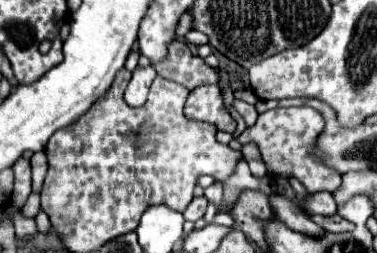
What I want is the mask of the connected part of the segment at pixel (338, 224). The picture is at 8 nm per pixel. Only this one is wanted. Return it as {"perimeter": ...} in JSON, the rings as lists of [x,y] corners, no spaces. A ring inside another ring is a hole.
{"perimeter":[[[311,215],[311,219],[325,231],[333,231],[333,233],[343,233],[343,231],[353,231],[355,225],[347,219],[343,219],[341,215]]]}

